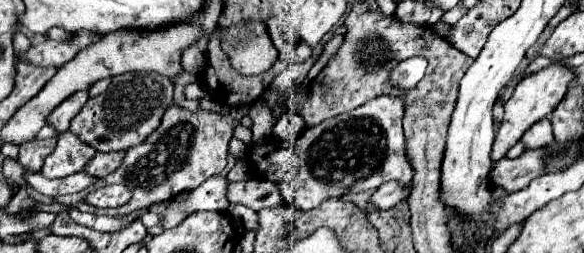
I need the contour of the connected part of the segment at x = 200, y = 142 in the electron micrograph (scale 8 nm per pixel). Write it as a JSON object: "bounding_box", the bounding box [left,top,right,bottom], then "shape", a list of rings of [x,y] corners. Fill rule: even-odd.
{"bounding_box":[57,105,251,215],"shape":[[[173,105],[165,111],[161,125],[151,135],[141,145],[127,151],[127,155],[117,171],[97,181],[97,185],[101,185],[101,187],[121,183],[127,189],[131,189],[133,197],[129,203],[115,207],[115,209],[97,209],[97,207],[85,203],[85,197],[95,189],[83,189],[77,195],[57,197],[57,201],[63,205],[77,207],[81,211],[97,213],[97,215],[131,213],[137,209],[147,209],[151,203],[157,203],[157,201],[171,201],[179,193],[199,187],[209,177],[213,177],[225,169],[229,139],[233,137],[235,127],[241,123],[241,117],[245,117],[249,113],[249,107],[251,105],[235,105],[235,107],[231,107],[231,111],[227,115],[221,115],[221,113],[209,113],[209,111],[191,113],[187,109]]]}

